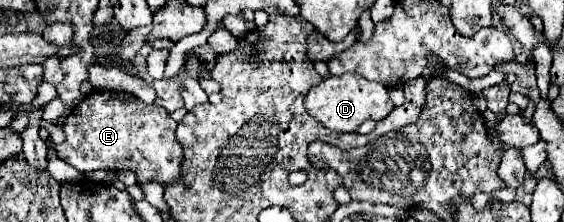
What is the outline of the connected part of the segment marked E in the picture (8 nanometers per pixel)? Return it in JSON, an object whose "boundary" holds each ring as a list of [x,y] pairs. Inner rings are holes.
{"boundary":[[[95,90],[87,94],[81,104],[65,120],[65,142],[57,144],[57,156],[81,172],[91,170],[129,170],[135,172],[137,182],[145,184],[157,180],[173,184],[181,176],[181,144],[175,138],[177,122],[165,108],[147,106],[129,92]]]}

